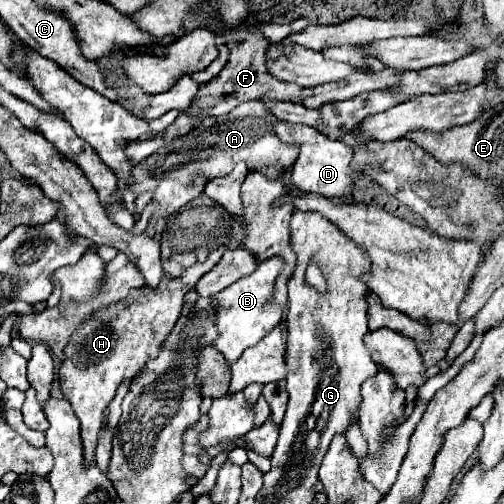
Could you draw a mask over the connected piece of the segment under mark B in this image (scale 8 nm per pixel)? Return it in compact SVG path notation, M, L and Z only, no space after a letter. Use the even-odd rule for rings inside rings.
M270 257L266 261L262 261L258 265L258 269L248 275L238 279L236 283L232 283L230 287L222 289L220 293L216 293L214 297L214 307L218 309L218 339L214 341L214 347L224 353L224 357L228 357L228 363L234 363L244 349L256 345L260 339L266 337L266 333L270 333L276 325L280 325L282 321L282 305L272 301L274 295L274 283L276 277L280 275L284 267L284 259L282 257Z

